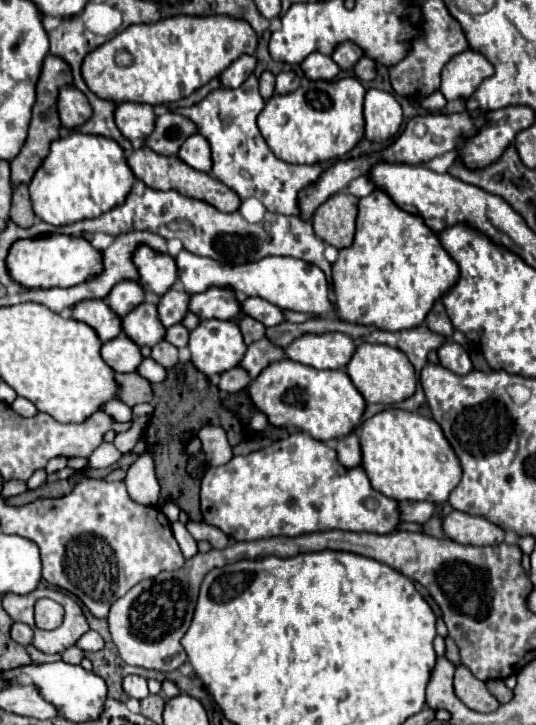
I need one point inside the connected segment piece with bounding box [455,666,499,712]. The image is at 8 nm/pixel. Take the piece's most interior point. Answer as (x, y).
(473, 692)

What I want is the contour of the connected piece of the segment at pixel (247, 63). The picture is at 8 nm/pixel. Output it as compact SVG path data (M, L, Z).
M241 56L239 60L235 60L221 76L219 76L219 82L223 88L239 88L245 78L253 72L255 68L255 58L253 56Z

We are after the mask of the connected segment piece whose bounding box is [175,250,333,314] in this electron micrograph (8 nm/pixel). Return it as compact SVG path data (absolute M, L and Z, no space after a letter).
M181 250L175 262L179 268L179 280L183 282L187 294L197 294L197 292L205 292L211 286L221 286L221 288L231 288L237 294L243 294L247 298L259 296L279 306L281 310L295 310L295 312L309 312L309 314L333 312L333 302L329 300L329 284L325 274L319 268L315 268L315 264L307 264L305 260L295 260L289 256L267 256L257 262L221 264L219 260Z

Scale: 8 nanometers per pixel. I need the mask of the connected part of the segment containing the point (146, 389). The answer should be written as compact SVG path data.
M133 372L133 374L117 374L117 380L119 380L119 386L121 386L119 400L125 402L127 406L151 402L153 390L151 390L151 382L147 378Z

